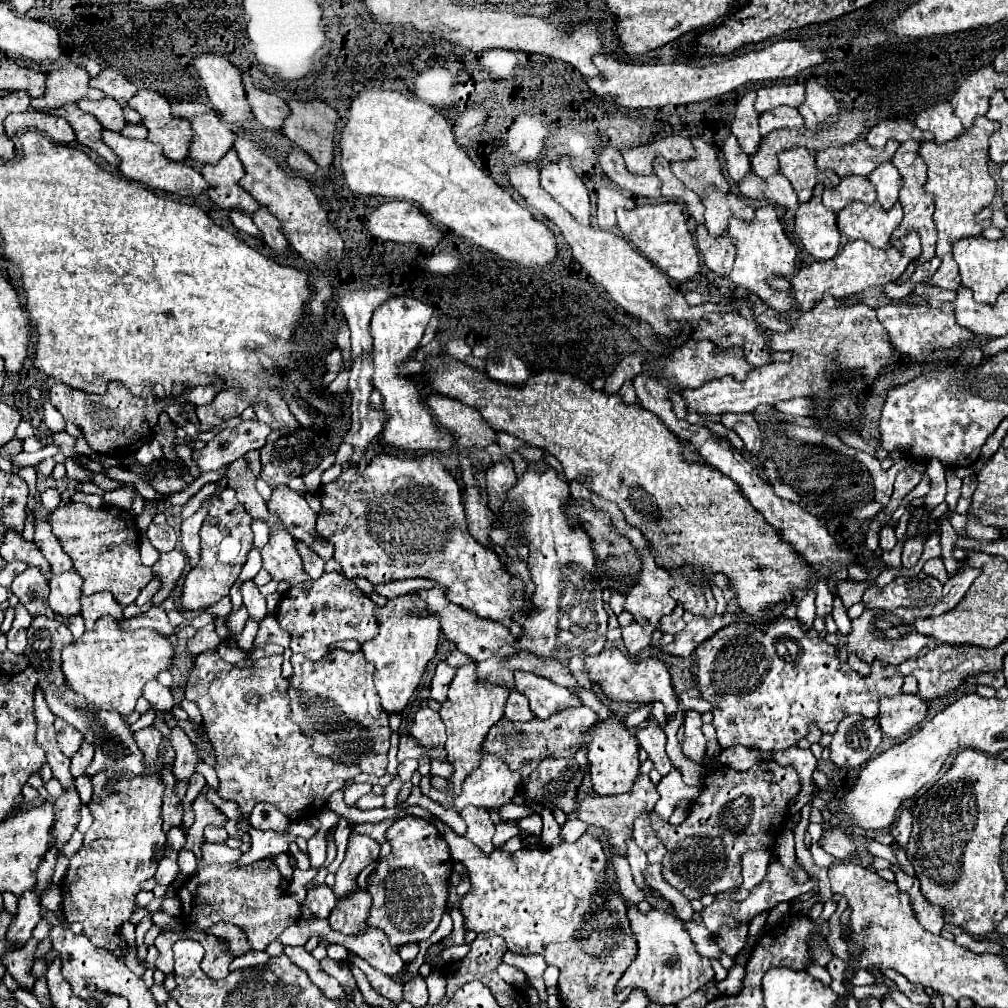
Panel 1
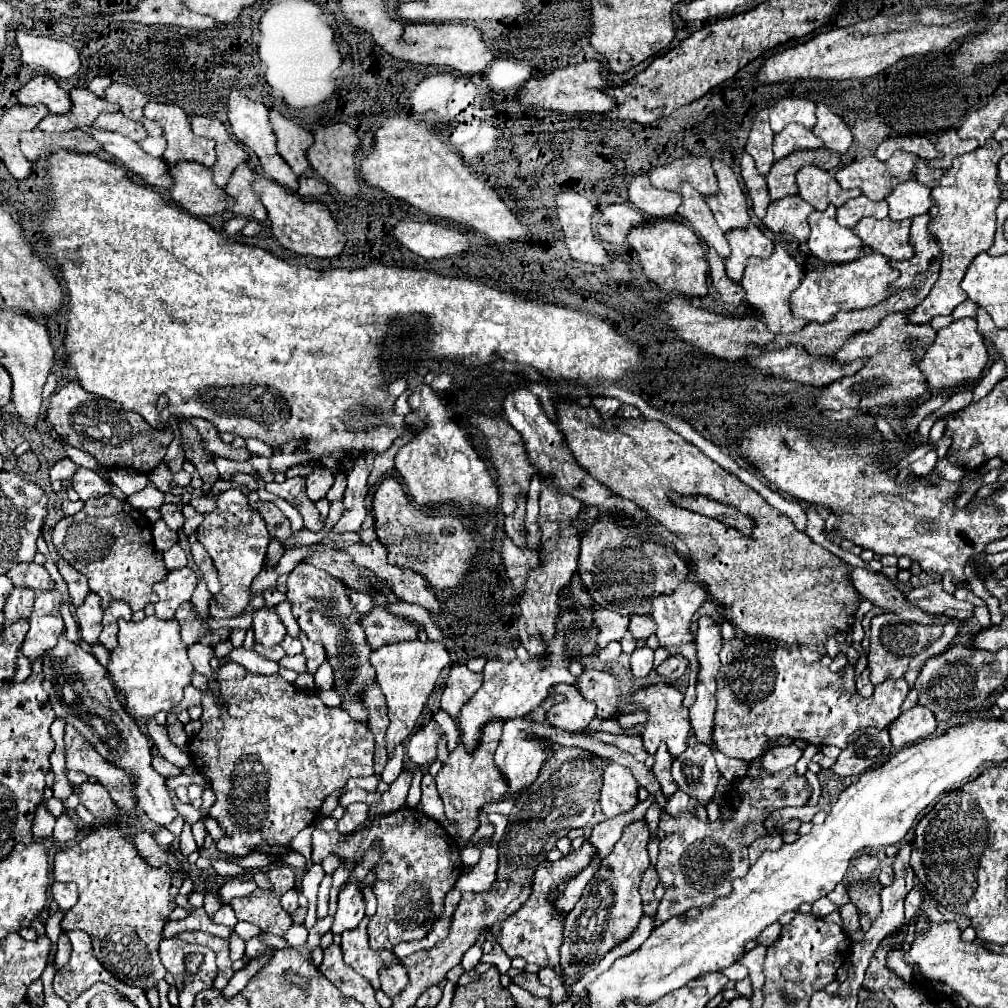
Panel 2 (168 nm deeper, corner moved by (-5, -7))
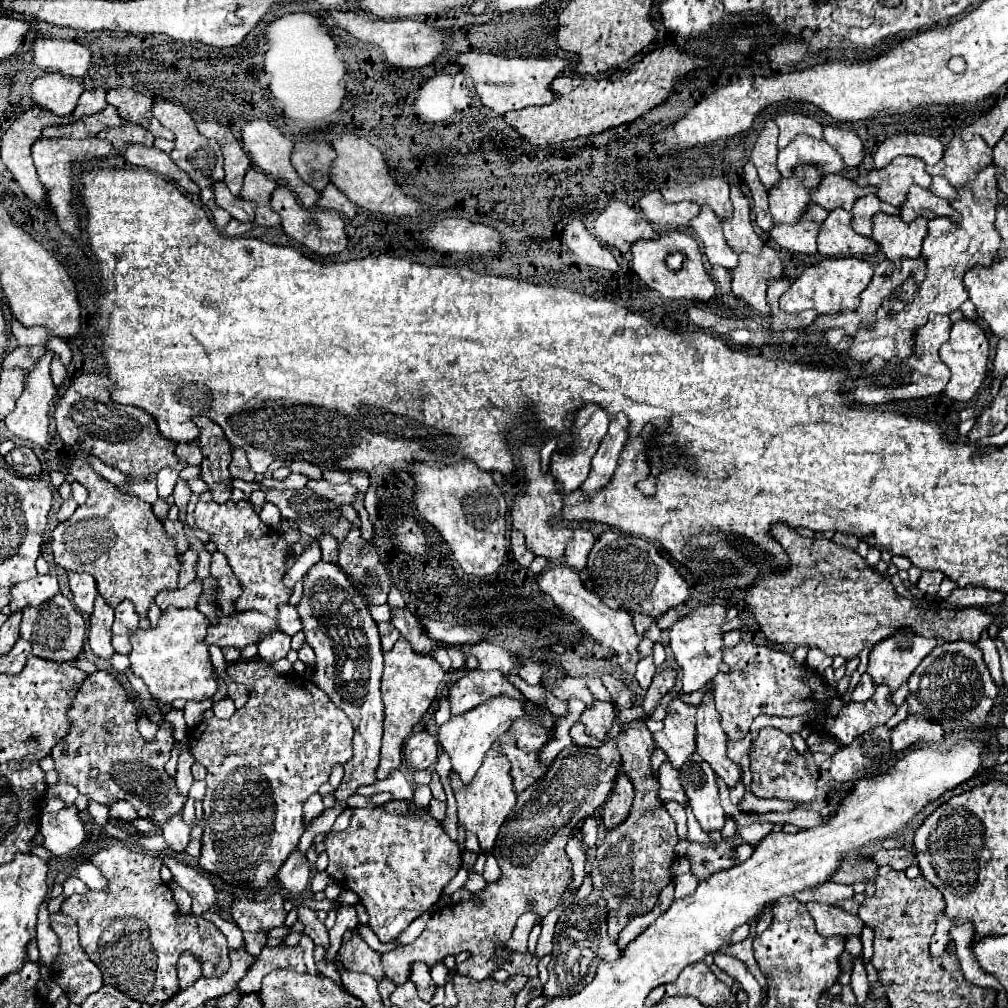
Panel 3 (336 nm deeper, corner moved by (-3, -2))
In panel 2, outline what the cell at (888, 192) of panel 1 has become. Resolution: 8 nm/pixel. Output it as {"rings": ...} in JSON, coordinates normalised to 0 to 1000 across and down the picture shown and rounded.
{"rings":[[[910,180],[890,184],[884,189],[884,195],[880,195],[880,201],[882,201],[882,215],[886,219],[918,213],[928,203],[928,199],[924,197],[924,188]]]}

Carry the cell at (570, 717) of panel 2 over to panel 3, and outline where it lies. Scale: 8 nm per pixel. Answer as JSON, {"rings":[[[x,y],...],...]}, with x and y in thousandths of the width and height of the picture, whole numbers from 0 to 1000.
{"rings":[[[588,692],[588,698],[582,700],[576,710],[574,710],[574,716],[580,720],[580,726],[598,734],[602,724],[606,722],[606,716],[608,716],[608,700],[604,696],[596,696],[592,692]]]}

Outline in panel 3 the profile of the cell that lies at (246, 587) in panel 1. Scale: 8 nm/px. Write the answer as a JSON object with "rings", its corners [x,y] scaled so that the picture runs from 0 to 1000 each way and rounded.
{"rings":[[[273,625],[269,629],[259,629],[255,643],[257,643],[257,651],[265,657],[273,657],[277,653],[283,653],[285,647],[289,645],[289,631],[285,631],[279,625]]]}

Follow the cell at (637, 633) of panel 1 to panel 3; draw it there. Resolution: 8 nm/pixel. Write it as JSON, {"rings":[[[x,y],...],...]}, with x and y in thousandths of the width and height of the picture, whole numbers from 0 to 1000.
{"rings":[[[640,651],[640,653],[636,653],[636,655],[632,657],[630,675],[632,675],[638,683],[642,683],[642,681],[646,679],[646,673],[650,671],[650,667],[652,667],[652,663],[650,663],[650,659],[648,659],[648,653],[646,653],[646,651]]]}

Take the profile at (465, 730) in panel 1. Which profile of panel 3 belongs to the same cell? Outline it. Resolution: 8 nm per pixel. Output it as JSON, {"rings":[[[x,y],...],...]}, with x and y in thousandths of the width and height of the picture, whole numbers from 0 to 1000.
{"rings":[[[489,738],[487,744],[481,748],[479,760],[475,762],[475,766],[467,778],[457,778],[457,774],[453,774],[453,770],[449,770],[449,764],[445,766],[445,774],[447,774],[451,794],[453,794],[453,812],[455,812],[457,821],[461,825],[471,827],[475,831],[477,843],[485,845],[493,831],[495,819],[505,810],[505,806],[511,798],[511,792],[513,792],[513,788],[509,786],[505,754],[499,750],[499,746],[495,746],[495,738]]]}

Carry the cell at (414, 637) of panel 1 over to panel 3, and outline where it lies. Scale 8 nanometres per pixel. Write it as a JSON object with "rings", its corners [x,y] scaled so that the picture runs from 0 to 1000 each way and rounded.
{"rings":[[[396,633],[392,641],[382,651],[382,665],[378,673],[378,688],[382,696],[382,728],[380,728],[380,740],[378,740],[378,758],[374,762],[374,772],[382,772],[390,762],[398,760],[398,742],[408,728],[410,720],[418,714],[418,710],[428,700],[430,692],[436,687],[436,679],[439,675],[439,663],[428,649],[412,647],[410,641]]]}

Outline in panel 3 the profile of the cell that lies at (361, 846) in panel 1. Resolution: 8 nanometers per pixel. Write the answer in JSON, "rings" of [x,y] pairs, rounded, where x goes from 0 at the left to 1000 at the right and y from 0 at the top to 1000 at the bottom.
{"rings":[[[338,899],[334,903],[334,915],[332,919],[326,923],[326,929],[328,929],[328,938],[326,938],[326,944],[322,948],[322,954],[330,954],[330,948],[334,948],[334,942],[338,938],[338,929],[344,925],[344,923],[352,923],[356,919],[354,915],[354,905],[352,905],[352,899]]]}

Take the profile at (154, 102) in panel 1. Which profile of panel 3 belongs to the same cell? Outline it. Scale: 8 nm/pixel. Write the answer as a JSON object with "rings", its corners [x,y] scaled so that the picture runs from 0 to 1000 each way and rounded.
{"rings":[[[156,99],[156,101],[152,103],[152,115],[154,115],[164,127],[168,127],[168,129],[174,133],[174,147],[172,147],[172,151],[170,151],[168,155],[170,155],[170,159],[172,159],[180,169],[184,169],[184,171],[188,173],[188,177],[199,187],[199,192],[197,192],[197,194],[199,194],[199,200],[211,210],[211,216],[213,216],[215,226],[221,228],[221,226],[227,222],[229,214],[227,214],[223,208],[213,206],[213,202],[211,202],[211,190],[209,190],[209,183],[211,183],[213,179],[221,179],[221,155],[219,155],[217,143],[215,143],[213,139],[203,137],[203,135],[199,135],[199,133],[195,131],[193,123],[191,123],[191,117],[184,111],[182,105],[176,105],[176,103],[166,101],[166,99]]]}

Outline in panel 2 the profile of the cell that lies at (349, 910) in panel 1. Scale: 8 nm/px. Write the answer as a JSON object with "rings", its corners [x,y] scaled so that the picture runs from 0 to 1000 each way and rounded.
{"rings":[[[362,910],[354,922],[340,926],[338,932],[338,941],[340,941],[340,949],[342,955],[346,959],[350,959],[354,965],[358,965],[360,969],[364,969],[370,979],[376,983],[378,981],[378,973],[376,973],[376,963],[380,959],[386,959],[390,955],[390,945],[382,945],[382,943],[370,943],[366,939],[366,932],[364,932],[364,916],[366,912]]]}

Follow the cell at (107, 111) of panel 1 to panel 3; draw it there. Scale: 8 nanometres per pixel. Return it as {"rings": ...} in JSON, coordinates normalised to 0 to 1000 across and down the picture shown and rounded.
{"rings":[[[122,121],[120,127],[102,127],[96,135],[106,137],[112,143],[114,153],[120,153],[120,147],[124,147],[130,141],[152,145],[152,139],[154,139],[154,135],[150,131],[146,131],[138,123],[128,123],[128,121]]]}

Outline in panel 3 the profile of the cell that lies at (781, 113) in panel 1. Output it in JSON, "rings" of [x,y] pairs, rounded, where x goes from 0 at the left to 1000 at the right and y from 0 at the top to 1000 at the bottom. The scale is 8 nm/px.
{"rings":[[[791,135],[791,139],[783,141],[783,145],[773,149],[771,165],[777,177],[785,175],[785,167],[789,163],[803,163],[803,161],[813,163],[816,173],[828,173],[838,169],[834,155],[818,139],[807,139],[805,135]]]}

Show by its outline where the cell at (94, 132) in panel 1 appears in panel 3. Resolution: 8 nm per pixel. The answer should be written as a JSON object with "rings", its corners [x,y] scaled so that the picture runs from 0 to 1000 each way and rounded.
{"rings":[[[126,143],[126,147],[122,149],[120,155],[122,155],[124,161],[128,161],[130,165],[146,167],[146,169],[150,169],[150,171],[154,171],[154,173],[158,173],[158,175],[164,175],[166,179],[178,183],[180,188],[184,188],[184,190],[188,190],[188,192],[197,192],[195,183],[193,183],[189,177],[188,177],[188,181],[186,181],[186,173],[184,173],[182,169],[178,169],[178,167],[172,163],[172,159],[170,159],[164,151],[156,149],[154,145],[146,147],[146,145],[140,145],[140,143]]]}

